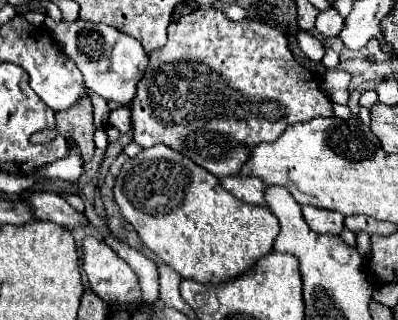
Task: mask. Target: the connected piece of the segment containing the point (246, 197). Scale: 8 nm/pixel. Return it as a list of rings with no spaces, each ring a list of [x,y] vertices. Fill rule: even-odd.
[[[230,175],[220,179],[220,185],[238,197],[244,203],[254,203],[254,205],[266,205],[264,203],[264,189],[266,185],[258,177],[240,177],[240,175]]]

